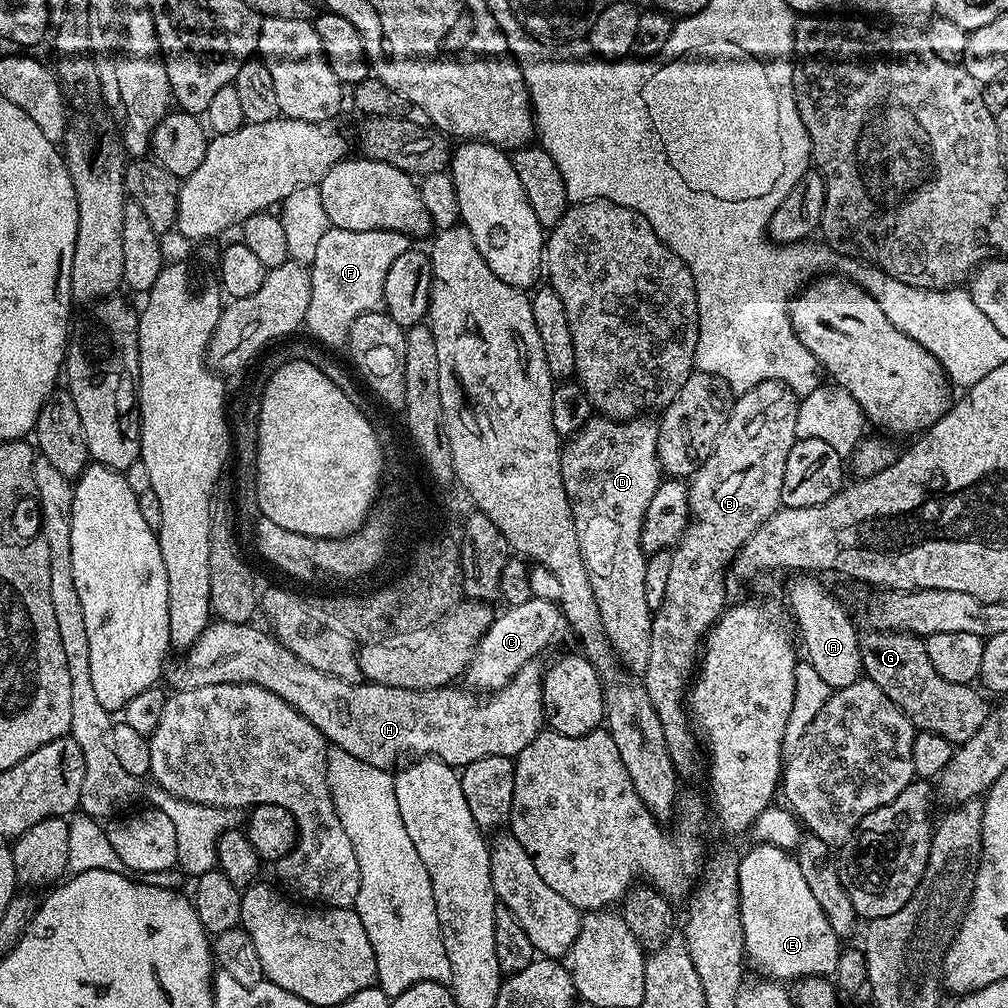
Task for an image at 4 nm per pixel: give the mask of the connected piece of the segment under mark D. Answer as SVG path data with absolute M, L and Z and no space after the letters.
M641 414L630 420L612 420L609 416L593 415L576 432L563 441L560 454L560 473L562 474L562 486L566 490L566 498L572 507L574 518L574 530L578 534L578 546L582 550L582 558L586 562L586 570L590 574L590 586L594 590L594 598L598 602L598 610L602 610L602 622L606 634L612 643L612 649L616 652L616 659L624 663L625 668L633 674L642 674L650 662L650 638L652 637L652 620L654 610L646 602L646 566L648 556L644 551L642 537L644 534L644 519L648 517L648 511L652 505L654 494L662 486L662 469L660 466L660 426L655 419Z

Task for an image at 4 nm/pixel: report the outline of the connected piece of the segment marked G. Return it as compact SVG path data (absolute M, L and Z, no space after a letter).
M879 630L860 641L863 675L873 680L910 718L917 730L942 734L954 746L962 746L988 721L990 704L984 701L983 691L975 692L972 684L946 682L930 662L924 640L910 632Z

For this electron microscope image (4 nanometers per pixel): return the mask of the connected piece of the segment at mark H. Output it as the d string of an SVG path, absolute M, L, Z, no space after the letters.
M209 623L208 629L198 638L198 642L187 649L184 665L180 668L181 689L210 688L229 684L257 684L282 698L290 706L294 706L313 726L320 731L324 739L334 748L346 750L346 754L354 754L362 762L375 768L391 769L392 763L399 756L423 758L435 756L437 760L446 762L451 768L463 770L470 762L478 762L478 758L487 756L516 757L523 748L530 746L535 736L540 735L545 727L544 707L542 706L542 668L533 662L522 666L522 670L505 687L499 698L485 708L472 708L472 700L463 696L456 686L427 688L425 692L417 692L411 688L391 688L385 684L371 682L353 682L337 676L326 674L322 670L314 670L302 662L290 650L286 650L276 639L263 628L255 628L255 623L225 624Z

